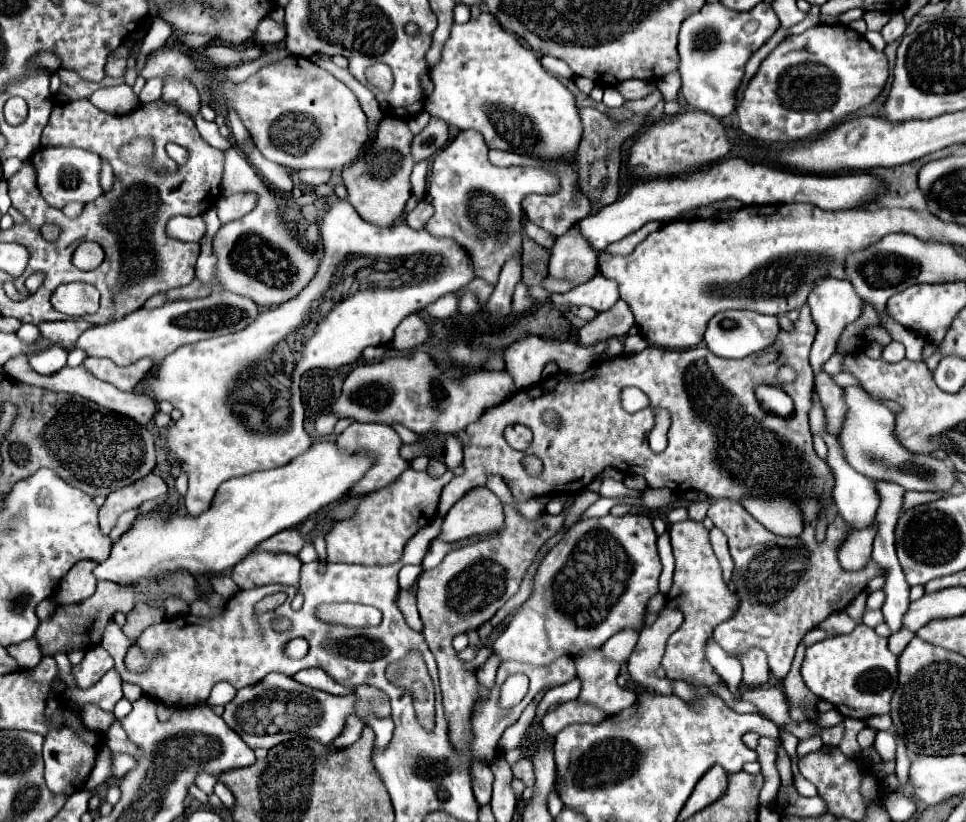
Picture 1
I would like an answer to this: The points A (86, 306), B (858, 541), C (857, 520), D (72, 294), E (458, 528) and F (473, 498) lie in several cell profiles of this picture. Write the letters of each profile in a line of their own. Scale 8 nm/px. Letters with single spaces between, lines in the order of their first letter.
A D
B
C
E F

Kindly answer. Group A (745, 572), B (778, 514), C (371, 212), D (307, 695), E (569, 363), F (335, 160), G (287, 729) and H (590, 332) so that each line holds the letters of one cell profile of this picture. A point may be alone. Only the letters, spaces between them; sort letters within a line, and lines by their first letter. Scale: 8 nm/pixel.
A
B
C
D G
E
F
H

